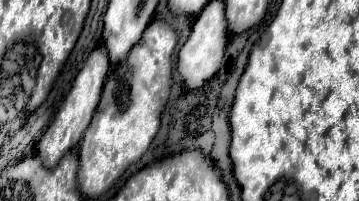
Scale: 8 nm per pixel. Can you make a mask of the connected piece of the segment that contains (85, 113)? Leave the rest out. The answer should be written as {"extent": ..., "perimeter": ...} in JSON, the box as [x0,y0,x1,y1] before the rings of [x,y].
{"extent":[38,46,110,168],"perimeter":[[[100,46],[88,56],[84,68],[78,72],[76,80],[72,82],[72,90],[68,92],[64,104],[60,106],[58,114],[54,116],[54,122],[48,126],[48,130],[44,132],[44,136],[38,142],[38,156],[42,158],[46,168],[54,168],[58,164],[58,160],[66,152],[70,152],[80,142],[80,138],[84,136],[84,130],[88,128],[88,124],[90,124],[90,120],[94,116],[96,104],[100,100],[100,94],[102,94],[102,88],[104,88],[104,80],[106,80],[106,74],[108,74],[108,66],[110,66],[108,52],[106,52],[104,46]]]}

